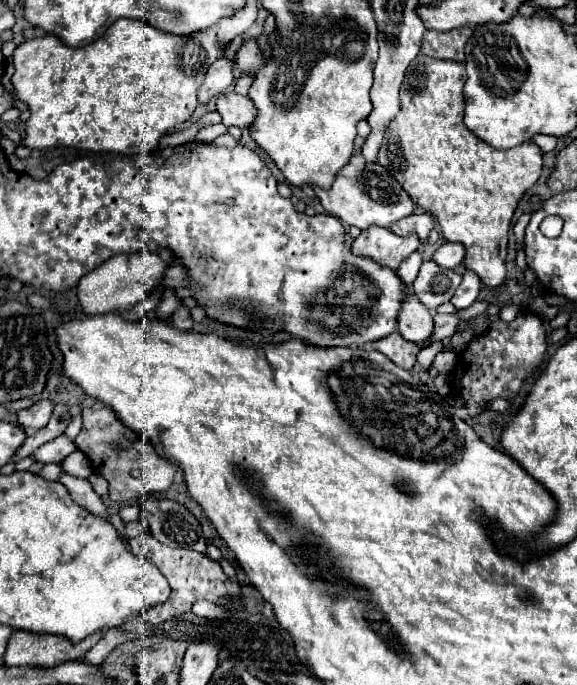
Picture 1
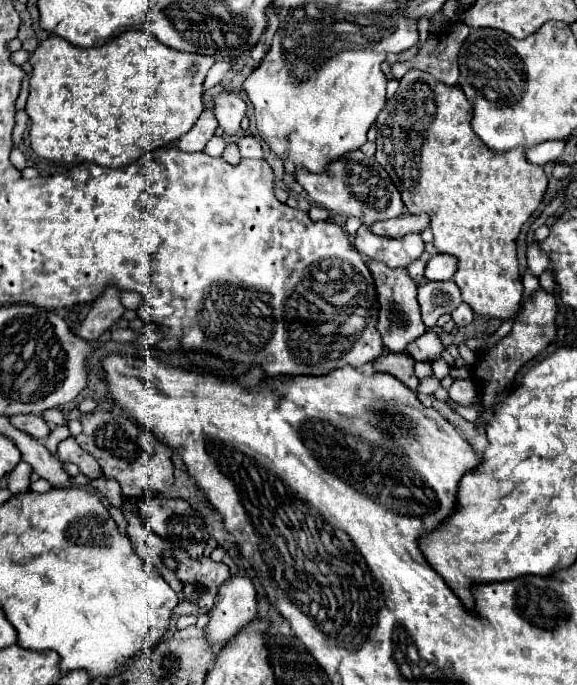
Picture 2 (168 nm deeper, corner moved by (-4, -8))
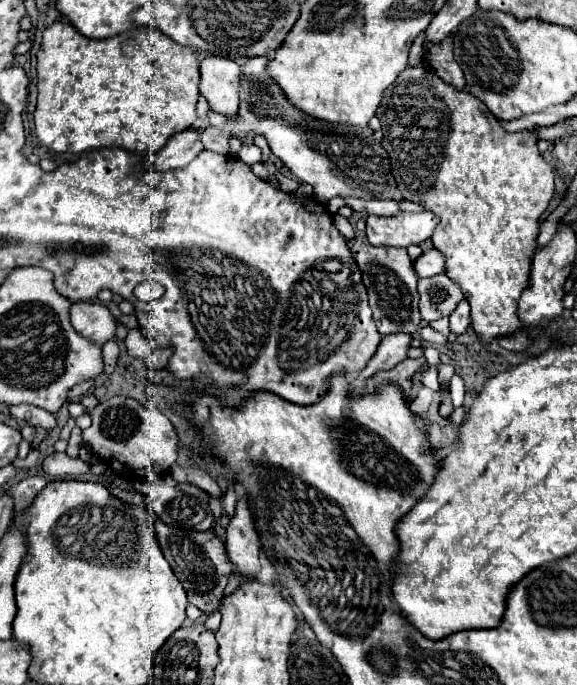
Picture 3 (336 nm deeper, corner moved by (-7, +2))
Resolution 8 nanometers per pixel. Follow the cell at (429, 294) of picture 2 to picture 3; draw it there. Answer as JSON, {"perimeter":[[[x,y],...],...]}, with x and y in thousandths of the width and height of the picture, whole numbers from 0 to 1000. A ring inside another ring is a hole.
{"perimeter":[[[757,400],[747,406],[726,409],[726,453],[737,470],[750,470],[764,461],[778,461],[789,447],[806,435],[775,400]]]}

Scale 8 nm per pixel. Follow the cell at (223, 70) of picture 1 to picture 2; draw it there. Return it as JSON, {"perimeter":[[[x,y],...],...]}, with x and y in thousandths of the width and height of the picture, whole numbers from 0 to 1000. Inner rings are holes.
{"perimeter":[[[354,161],[340,181],[308,204],[305,216],[315,222],[347,222],[354,219],[357,207],[371,199],[371,190],[378,187],[378,178],[367,166],[367,161]]]}

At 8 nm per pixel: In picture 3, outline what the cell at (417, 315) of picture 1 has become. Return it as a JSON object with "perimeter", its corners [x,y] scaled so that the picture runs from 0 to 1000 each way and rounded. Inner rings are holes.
{"perimeter":[[[619,342],[615,350],[608,350],[608,368],[615,371],[615,382],[622,385],[629,397],[629,415],[640,426],[640,447],[646,453],[646,467],[653,473],[653,482],[667,488],[685,485],[705,485],[719,488],[730,482],[730,461],[726,461],[726,426],[723,426],[723,397],[716,391],[716,382],[698,362],[664,362],[664,359],[643,359],[629,342]]]}

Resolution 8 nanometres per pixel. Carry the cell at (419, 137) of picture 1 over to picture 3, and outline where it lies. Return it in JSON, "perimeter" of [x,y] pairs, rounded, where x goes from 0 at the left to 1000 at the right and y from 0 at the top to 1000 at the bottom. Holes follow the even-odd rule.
{"perimeter":[[[726,93],[702,99],[688,117],[667,131],[653,158],[653,172],[664,193],[664,216],[674,225],[678,245],[692,280],[702,292],[726,295],[737,307],[761,318],[750,336],[750,359],[771,374],[771,400],[789,409],[809,441],[816,444],[816,476],[837,493],[851,496],[872,488],[889,488],[903,479],[896,464],[896,441],[917,415],[920,377],[931,362],[934,318],[948,307],[962,280],[958,245],[941,234],[931,216],[931,190],[879,193],[837,158],[837,149],[782,128],[761,117],[747,99]]]}

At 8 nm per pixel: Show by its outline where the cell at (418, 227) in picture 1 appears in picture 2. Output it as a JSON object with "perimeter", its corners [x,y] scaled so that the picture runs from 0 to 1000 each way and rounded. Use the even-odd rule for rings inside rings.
{"perimeter":[[[693,312],[686,318],[676,318],[676,321],[666,321],[666,324],[655,324],[648,327],[645,333],[659,342],[669,342],[669,345],[700,345],[700,342],[711,342],[711,339],[731,339],[738,330],[745,327],[745,318],[735,315],[735,312]]]}

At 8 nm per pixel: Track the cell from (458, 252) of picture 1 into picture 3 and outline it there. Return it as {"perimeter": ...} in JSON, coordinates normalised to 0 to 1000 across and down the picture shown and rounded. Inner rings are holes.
{"perimeter":[[[747,362],[740,368],[733,368],[719,382],[719,397],[726,406],[744,406],[744,403],[754,403],[754,400],[764,400],[771,397],[771,380],[764,374],[764,368],[757,362]]]}

